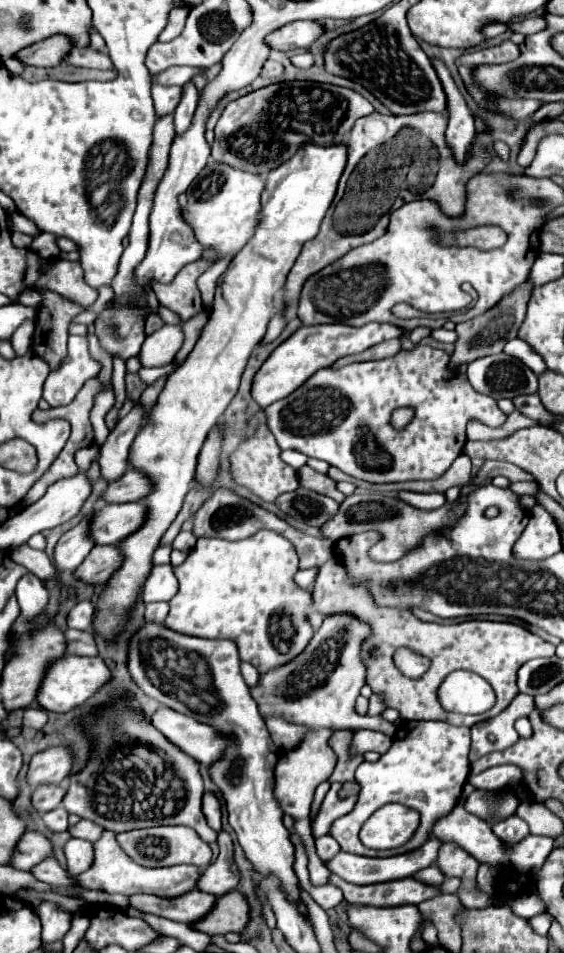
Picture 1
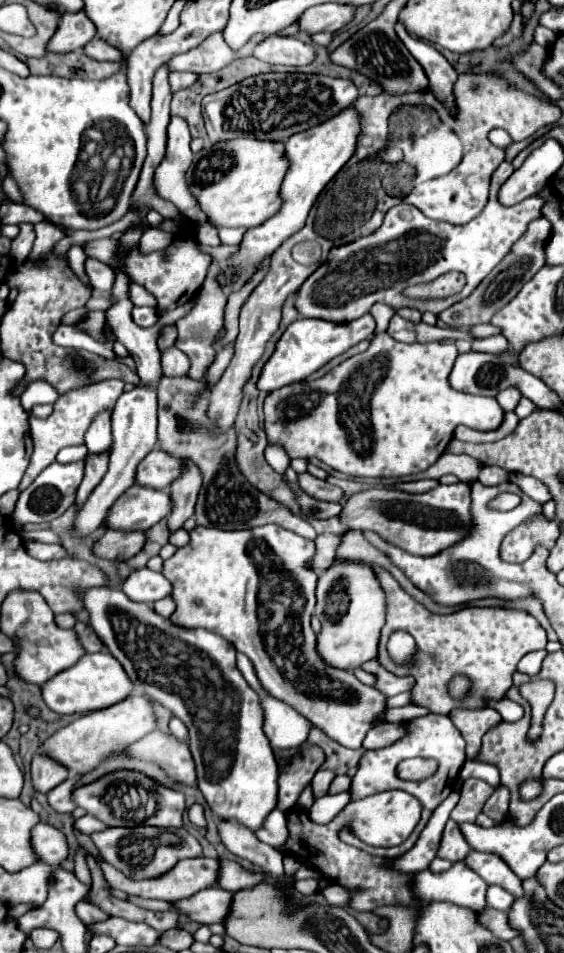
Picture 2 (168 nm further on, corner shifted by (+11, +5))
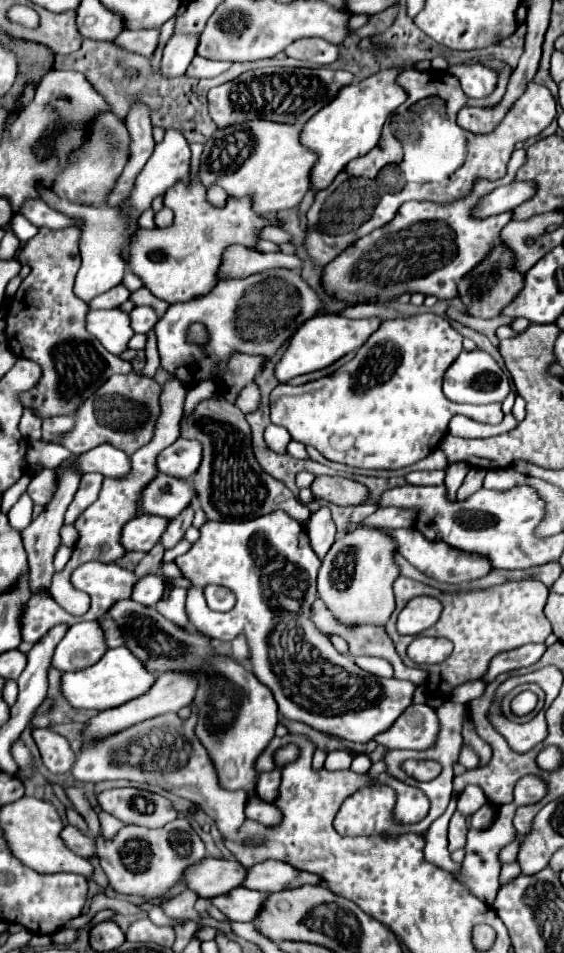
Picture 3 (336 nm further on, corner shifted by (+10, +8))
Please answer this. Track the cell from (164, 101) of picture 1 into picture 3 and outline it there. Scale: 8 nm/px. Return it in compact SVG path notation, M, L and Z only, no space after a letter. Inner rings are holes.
M195 55L195 59L189 65L187 73L189 73L189 77L199 77L199 79L217 77L223 71L227 71L231 65L233 65L233 61L213 61L213 59L205 59L205 57Z

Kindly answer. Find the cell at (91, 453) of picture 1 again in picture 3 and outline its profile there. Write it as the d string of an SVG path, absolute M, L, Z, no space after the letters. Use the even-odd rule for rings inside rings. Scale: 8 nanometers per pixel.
M39 439L35 443L29 443L27 447L27 465L33 469L33 465L41 465L41 469L53 469L65 461L65 457L71 457L71 453L57 443L49 443L45 439Z

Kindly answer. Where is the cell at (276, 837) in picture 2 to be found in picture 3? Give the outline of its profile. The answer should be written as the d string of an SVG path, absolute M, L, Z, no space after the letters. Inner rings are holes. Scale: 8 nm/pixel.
M253 795L249 801L247 801L247 807L245 807L245 815L249 819L257 819L259 823L265 823L265 825L275 825L279 823L281 819L281 813L275 811L275 807L267 801L261 801L257 795Z

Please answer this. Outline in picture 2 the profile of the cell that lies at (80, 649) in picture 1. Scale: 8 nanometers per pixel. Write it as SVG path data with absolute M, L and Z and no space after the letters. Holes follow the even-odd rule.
M78 622L74 626L74 630L76 630L76 636L78 636L78 640L80 640L80 644L82 644L82 648L86 652L100 652L100 650L104 650L104 646L100 644L98 636L92 632L92 628L88 624Z

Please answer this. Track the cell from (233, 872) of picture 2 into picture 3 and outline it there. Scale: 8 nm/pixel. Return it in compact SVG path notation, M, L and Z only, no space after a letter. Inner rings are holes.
M263 861L249 869L249 877L245 879L247 889L257 889L263 893L275 893L285 889L297 889L301 885L319 885L321 877L295 869L285 861Z

